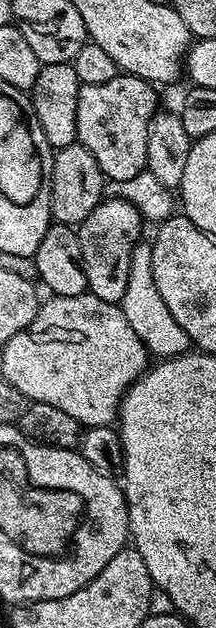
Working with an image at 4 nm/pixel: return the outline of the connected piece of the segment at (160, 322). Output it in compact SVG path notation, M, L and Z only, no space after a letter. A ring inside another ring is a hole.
M149 242L137 243L131 253L129 280L126 283L126 292L118 305L123 309L123 315L131 329L153 356L160 359L172 358L187 354L191 350L189 335L178 325L178 321L174 321L154 282L153 251Z

